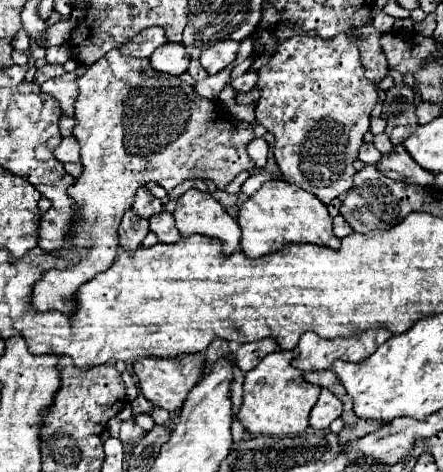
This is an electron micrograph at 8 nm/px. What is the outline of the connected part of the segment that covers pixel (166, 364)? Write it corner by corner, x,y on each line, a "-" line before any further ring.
195,353
195,355
181,355
177,359
155,359
155,357
145,357
139,359
133,365
135,375
139,377
139,387
141,393
157,407
167,409
169,413
179,413
187,393
197,385
197,381
203,377
203,369
205,369
205,355
203,353

